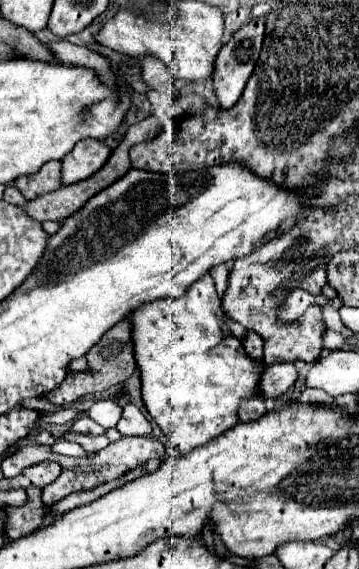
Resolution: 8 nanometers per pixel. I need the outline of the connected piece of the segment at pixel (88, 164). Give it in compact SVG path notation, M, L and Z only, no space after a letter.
M80 140L72 152L62 158L62 182L76 184L98 172L110 156L110 148L100 140Z

